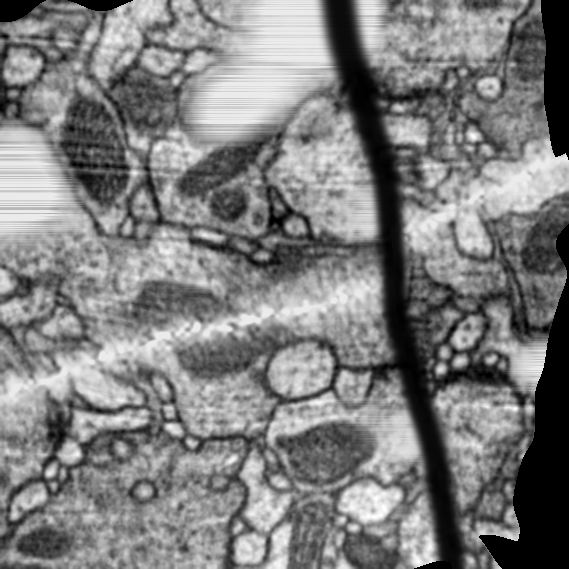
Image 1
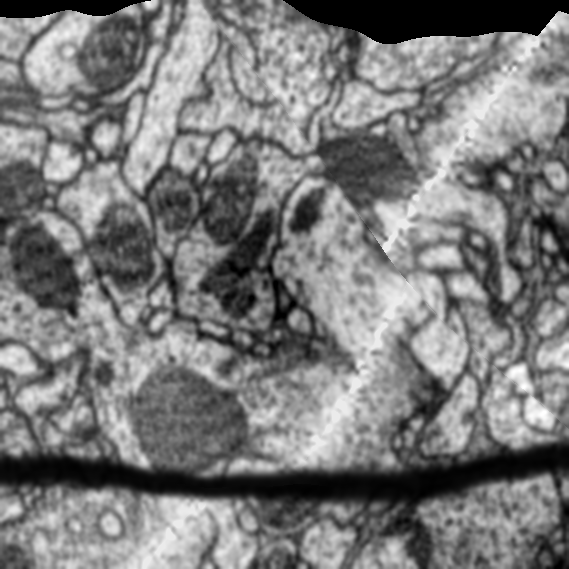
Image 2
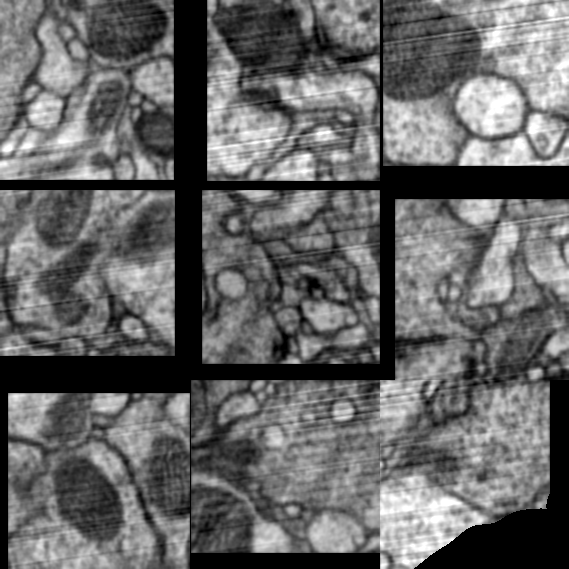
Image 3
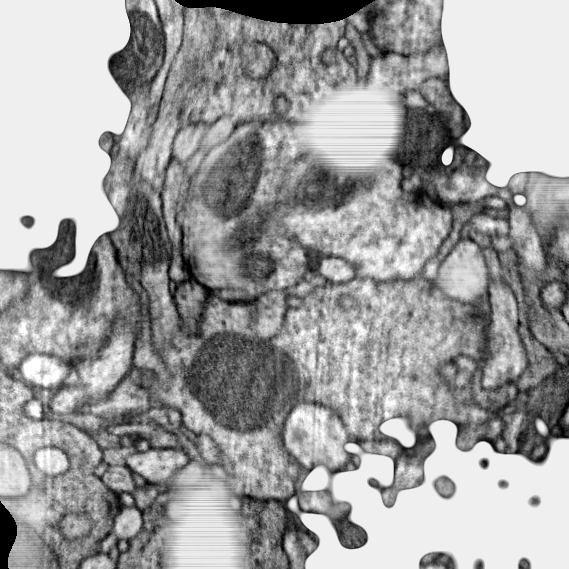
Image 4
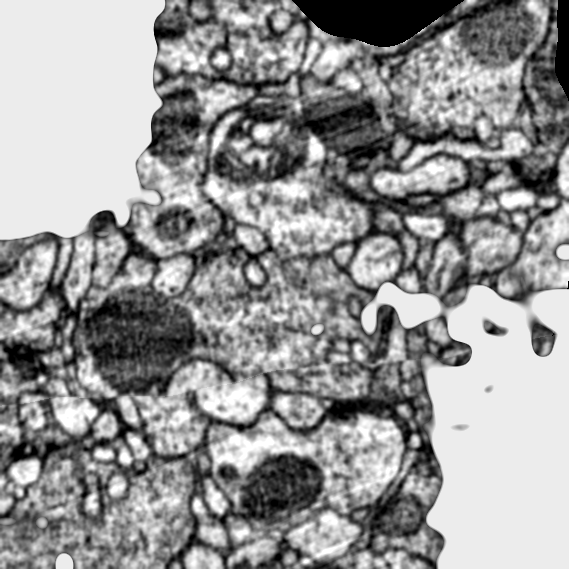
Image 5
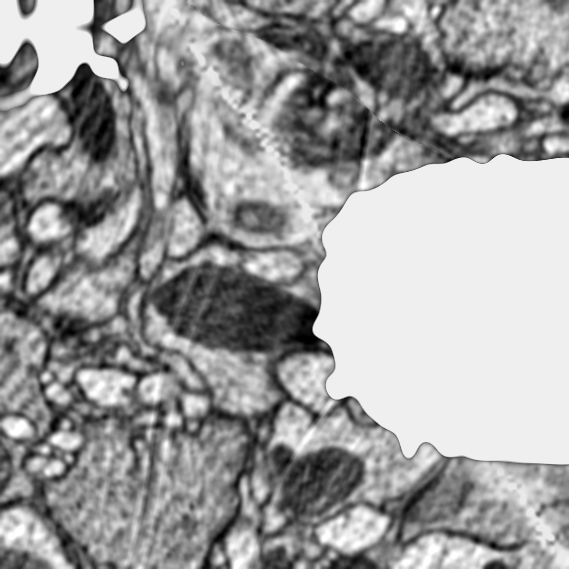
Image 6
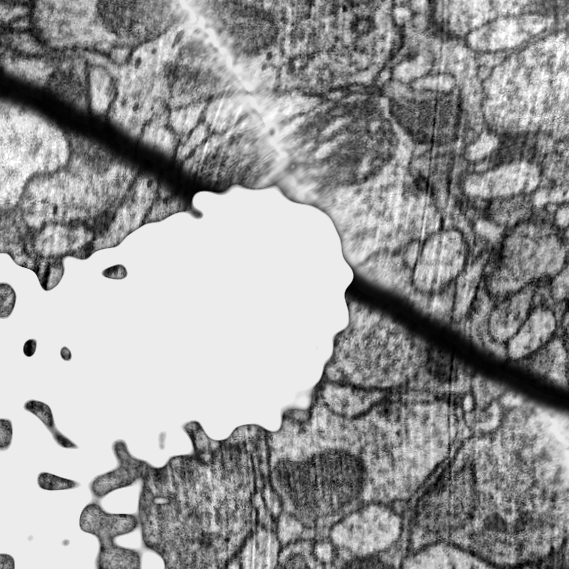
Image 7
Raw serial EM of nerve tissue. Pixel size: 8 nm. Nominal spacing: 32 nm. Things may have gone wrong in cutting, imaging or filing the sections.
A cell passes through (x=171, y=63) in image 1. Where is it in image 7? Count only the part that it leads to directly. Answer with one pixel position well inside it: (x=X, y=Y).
(x=184, y=122)

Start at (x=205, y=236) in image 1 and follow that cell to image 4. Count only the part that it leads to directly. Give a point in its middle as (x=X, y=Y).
(x=228, y=296)

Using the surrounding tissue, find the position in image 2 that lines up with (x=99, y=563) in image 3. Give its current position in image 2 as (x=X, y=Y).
(x=55, y=330)

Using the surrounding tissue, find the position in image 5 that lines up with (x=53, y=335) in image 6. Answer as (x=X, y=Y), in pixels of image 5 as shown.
(x=1, y=358)

